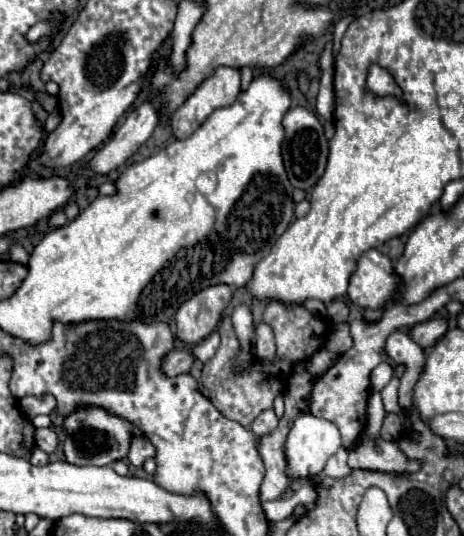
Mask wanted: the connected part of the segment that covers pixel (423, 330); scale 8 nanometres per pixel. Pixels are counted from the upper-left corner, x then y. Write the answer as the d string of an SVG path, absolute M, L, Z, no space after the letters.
M432 318L428 322L416 324L410 328L410 338L420 346L420 348L430 348L438 342L438 338L446 332L448 322L444 318Z

